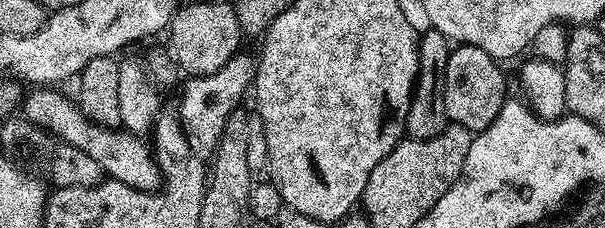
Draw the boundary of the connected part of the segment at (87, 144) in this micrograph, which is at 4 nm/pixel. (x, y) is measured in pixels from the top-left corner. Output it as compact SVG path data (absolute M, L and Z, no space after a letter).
M38 86L25 93L20 112L35 128L57 138L76 150L84 150L95 162L100 162L103 173L111 180L119 180L141 192L157 192L162 187L162 172L154 159L151 145L141 136L117 128L105 128L86 117L77 99L65 96L54 86Z

